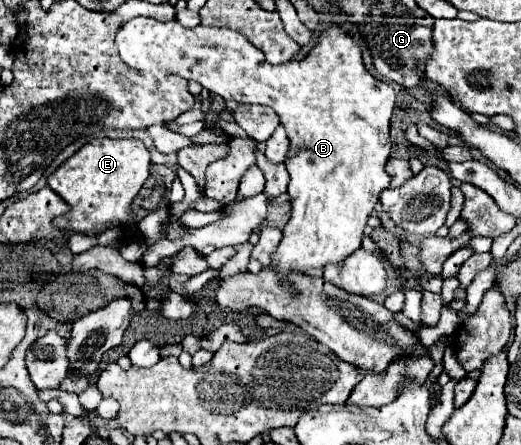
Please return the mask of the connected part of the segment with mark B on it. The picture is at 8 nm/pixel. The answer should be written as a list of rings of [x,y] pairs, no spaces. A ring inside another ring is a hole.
[[[134,17],[126,21],[116,33],[116,45],[128,67],[142,71],[162,69],[166,73],[198,81],[204,89],[220,95],[222,99],[268,105],[278,113],[290,139],[286,169],[290,173],[288,195],[292,211],[290,221],[282,231],[284,237],[274,251],[272,267],[278,271],[284,287],[290,287],[292,271],[308,273],[310,269],[340,265],[362,247],[368,215],[374,211],[380,191],[390,187],[390,175],[386,173],[386,161],[392,147],[388,125],[396,107],[396,91],[366,71],[360,47],[342,29],[326,29],[306,59],[288,61],[284,65],[270,65],[264,59],[264,53],[250,45],[250,41],[238,31],[204,25],[186,29],[178,21],[156,21],[150,17]]]

